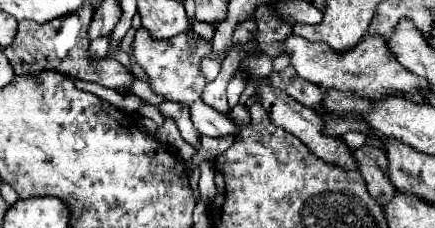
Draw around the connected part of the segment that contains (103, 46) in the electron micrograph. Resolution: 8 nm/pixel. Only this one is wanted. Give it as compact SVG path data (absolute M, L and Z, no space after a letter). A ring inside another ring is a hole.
M107 37L91 41L91 45L89 45L89 55L91 55L91 59L103 59L103 57L107 55Z

